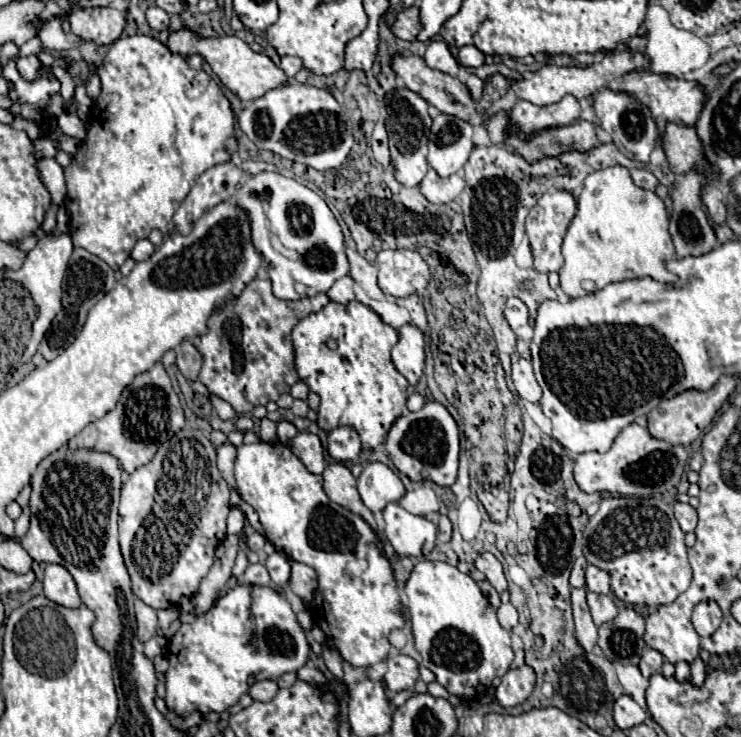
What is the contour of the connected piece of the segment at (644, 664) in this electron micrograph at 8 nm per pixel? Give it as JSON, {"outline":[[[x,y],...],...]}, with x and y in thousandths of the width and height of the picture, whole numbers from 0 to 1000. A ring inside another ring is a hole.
{"outline":[[[873,879],[865,890],[865,898],[862,898],[862,909],[868,912],[868,917],[881,917],[884,912],[892,909],[892,901],[895,901],[895,887],[892,885],[884,885],[881,879]]]}

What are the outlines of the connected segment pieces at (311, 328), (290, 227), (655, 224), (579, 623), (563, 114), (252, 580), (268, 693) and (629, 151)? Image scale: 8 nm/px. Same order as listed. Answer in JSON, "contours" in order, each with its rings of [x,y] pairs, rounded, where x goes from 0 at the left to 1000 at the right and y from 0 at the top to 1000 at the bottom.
{"contours":[[[[474,407],[471,412],[444,410],[436,421],[422,423],[401,437],[401,442],[395,445],[398,499],[404,513],[420,526],[420,532],[425,532],[433,540],[428,556],[430,581],[444,586],[455,578],[474,578],[484,586],[493,611],[506,611],[517,605],[528,578],[544,562],[549,548],[552,518],[533,499],[528,488],[528,472],[536,467],[536,461],[538,461],[536,445],[520,440],[506,421],[482,407]]],[[[350,233],[336,239],[320,258],[317,277],[333,288],[341,334],[360,358],[374,404],[404,407],[425,402],[468,374],[471,355],[463,315],[439,271],[420,255],[374,233]]],[[[825,225],[792,239],[779,266],[776,296],[760,326],[760,350],[762,358],[754,374],[768,404],[784,404],[843,377],[879,374],[897,385],[914,380],[897,364],[897,355],[911,350],[897,277],[884,261],[862,255],[841,225]]],[[[792,795],[773,798],[771,820],[773,820],[779,868],[795,885],[806,874],[808,863],[806,863],[806,849],[798,841],[798,830],[795,830],[795,820],[792,820]]],[[[762,130],[757,138],[741,144],[725,144],[703,136],[687,152],[690,152],[690,179],[717,182],[725,179],[727,174],[760,171],[779,163],[784,155],[784,141],[776,130]]],[[[336,765],[336,771],[328,779],[328,790],[331,792],[352,792],[352,795],[363,795],[366,784],[363,776],[355,765]]],[[[368,923],[347,925],[347,928],[341,928],[339,936],[336,936],[336,942],[341,944],[341,950],[350,950],[350,953],[366,953],[374,939],[377,939],[377,931],[374,931],[374,925],[368,925]]],[[[814,119],[803,128],[803,141],[800,141],[803,152],[806,152],[806,163],[808,171],[825,185],[827,195],[846,212],[862,220],[876,220],[876,209],[884,201],[884,193],[889,187],[889,176],[887,168],[879,157],[879,149],[865,141],[860,133],[854,133],[846,125],[830,125],[825,119]]]]}

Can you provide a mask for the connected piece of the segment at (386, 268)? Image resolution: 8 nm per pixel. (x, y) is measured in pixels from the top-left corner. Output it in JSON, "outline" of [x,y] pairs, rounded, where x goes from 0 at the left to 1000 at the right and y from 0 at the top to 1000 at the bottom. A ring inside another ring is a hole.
{"outline":[[[514,339],[509,353],[511,388],[528,402],[552,402],[576,391],[582,369],[560,339]]]}

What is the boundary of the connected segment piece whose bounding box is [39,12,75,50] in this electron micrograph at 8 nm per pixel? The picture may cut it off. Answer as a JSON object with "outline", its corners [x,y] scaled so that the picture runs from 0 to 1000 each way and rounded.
{"outline":[[[85,16],[82,22],[74,22],[63,35],[55,38],[53,52],[55,52],[61,65],[66,65],[66,68],[93,68],[93,65],[101,62],[99,57],[90,54],[90,46],[85,46],[85,38],[82,38],[82,33],[93,24],[90,19],[96,22],[96,16]]]}

